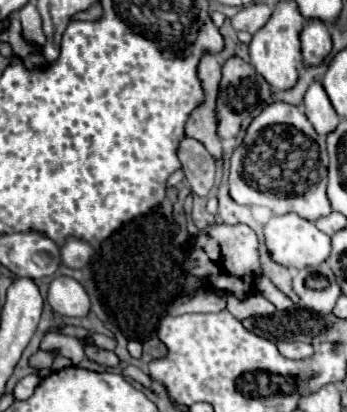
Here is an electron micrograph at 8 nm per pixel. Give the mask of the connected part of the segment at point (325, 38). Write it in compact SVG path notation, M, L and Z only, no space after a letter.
M307 20L301 30L301 52L305 66L321 64L323 58L331 52L331 34L325 22Z

